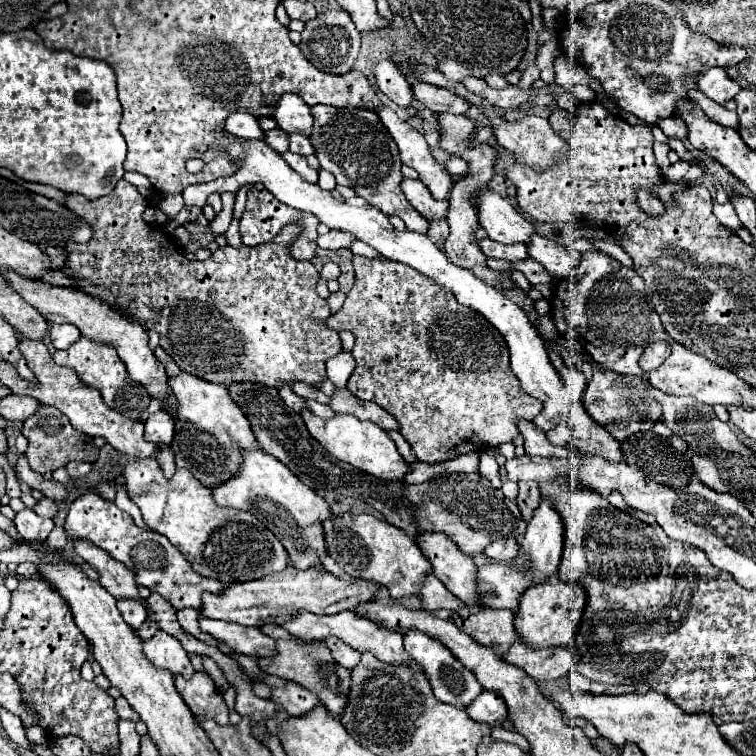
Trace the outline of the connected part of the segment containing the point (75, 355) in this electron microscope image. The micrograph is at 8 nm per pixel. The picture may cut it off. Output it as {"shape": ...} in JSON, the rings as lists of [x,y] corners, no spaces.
{"shape":[[[80,337],[76,343],[72,343],[68,349],[64,351],[56,351],[52,355],[52,359],[62,365],[62,367],[70,367],[74,369],[82,379],[84,383],[88,383],[90,387],[96,387],[100,389],[102,397],[104,397],[104,403],[110,407],[110,409],[116,409],[120,411],[124,417],[128,419],[140,419],[140,415],[148,409],[148,403],[150,403],[150,393],[140,385],[140,383],[134,383],[130,377],[128,377],[128,371],[126,371],[126,365],[120,361],[118,353],[114,347],[110,345],[104,345],[104,343],[96,343],[92,339],[86,339],[86,337]]]}

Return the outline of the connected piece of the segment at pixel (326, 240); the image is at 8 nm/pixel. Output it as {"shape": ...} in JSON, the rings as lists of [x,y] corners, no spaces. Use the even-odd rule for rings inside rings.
{"shape":[[[328,231],[326,235],[318,237],[318,247],[322,249],[342,249],[342,247],[350,247],[356,241],[356,237],[348,231]]]}

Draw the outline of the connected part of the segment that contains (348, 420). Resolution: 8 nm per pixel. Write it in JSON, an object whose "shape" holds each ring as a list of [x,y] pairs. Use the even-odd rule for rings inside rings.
{"shape":[[[302,411],[302,419],[310,431],[310,435],[328,451],[332,453],[338,461],[350,463],[354,469],[368,473],[378,479],[386,481],[402,481],[404,475],[410,471],[410,465],[402,459],[398,453],[394,441],[388,437],[384,429],[374,425],[372,421],[360,421],[356,417],[346,417],[346,415],[336,415],[334,419],[322,419],[314,415],[312,411]]]}

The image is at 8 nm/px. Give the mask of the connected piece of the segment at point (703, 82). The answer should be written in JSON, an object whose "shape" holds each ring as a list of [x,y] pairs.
{"shape":[[[722,67],[708,69],[706,75],[702,75],[698,79],[698,87],[706,97],[710,97],[716,103],[732,101],[742,91],[742,85],[738,85],[734,79],[730,79]]]}

